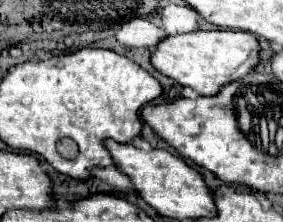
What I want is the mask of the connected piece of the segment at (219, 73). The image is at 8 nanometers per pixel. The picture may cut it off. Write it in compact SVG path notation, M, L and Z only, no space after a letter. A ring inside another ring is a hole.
M194 30L162 38L150 52L152 66L182 86L190 86L202 96L214 96L218 90L246 76L258 62L258 42L254 34L240 30Z

